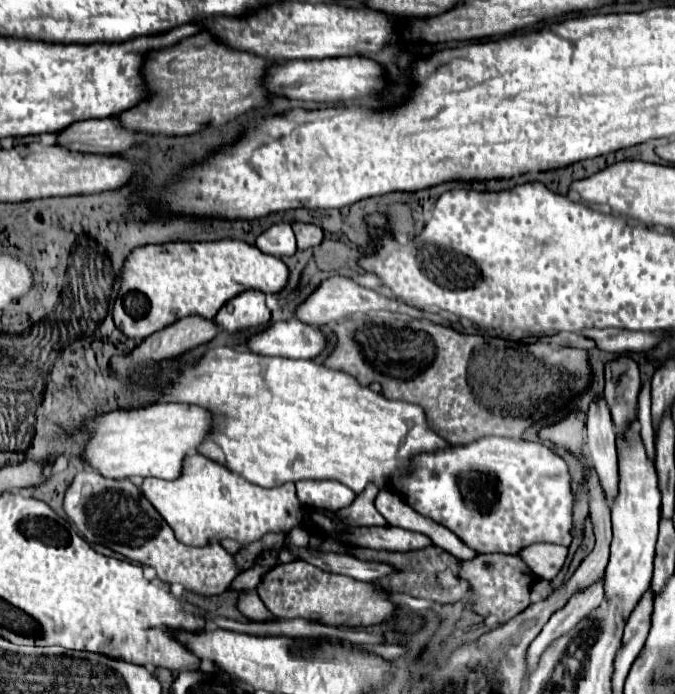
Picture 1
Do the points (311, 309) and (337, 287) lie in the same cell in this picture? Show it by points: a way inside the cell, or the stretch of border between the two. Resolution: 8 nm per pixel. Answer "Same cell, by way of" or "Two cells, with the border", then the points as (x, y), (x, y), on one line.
Same cell, by way of (334, 287)

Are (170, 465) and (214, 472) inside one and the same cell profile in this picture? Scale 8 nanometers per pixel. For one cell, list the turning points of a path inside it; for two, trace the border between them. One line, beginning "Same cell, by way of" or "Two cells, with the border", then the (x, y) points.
Two cells, with the border (144, 478), (154, 477), (162, 480), (175, 480), (178, 478), (182, 478), (183, 471), (186, 468), (186, 458), (190, 457), (191, 455), (198, 454)

